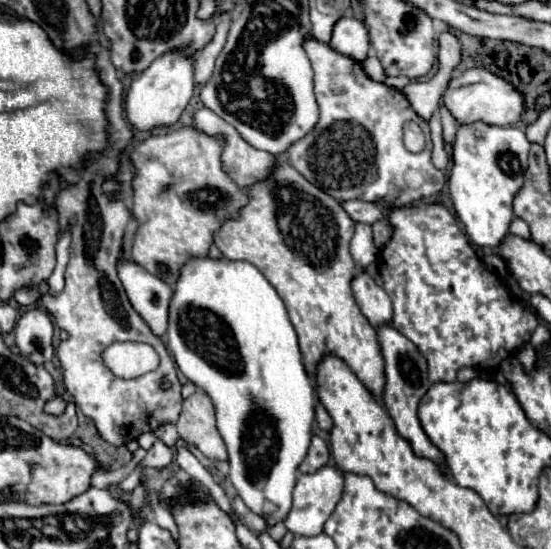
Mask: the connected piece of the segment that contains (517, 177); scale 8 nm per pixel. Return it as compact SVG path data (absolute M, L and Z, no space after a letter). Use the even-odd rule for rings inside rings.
M481 121L461 123L451 143L453 167L449 173L449 195L459 221L477 247L497 247L509 233L513 219L511 201L523 185L531 143L519 127L497 127Z

